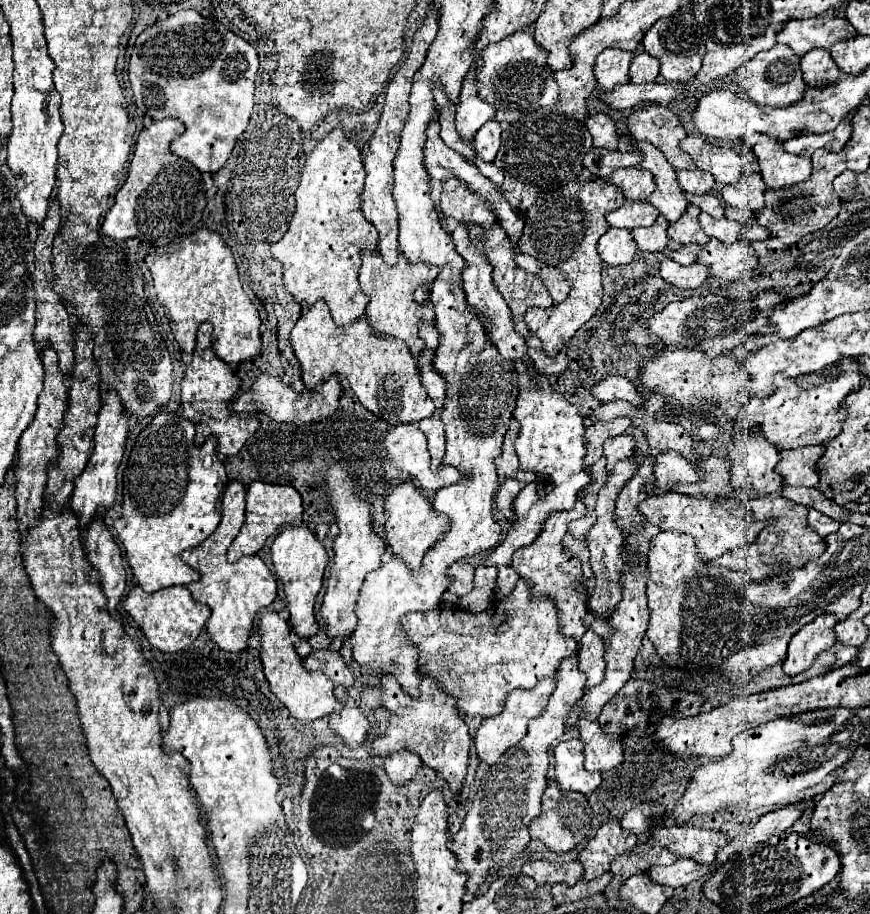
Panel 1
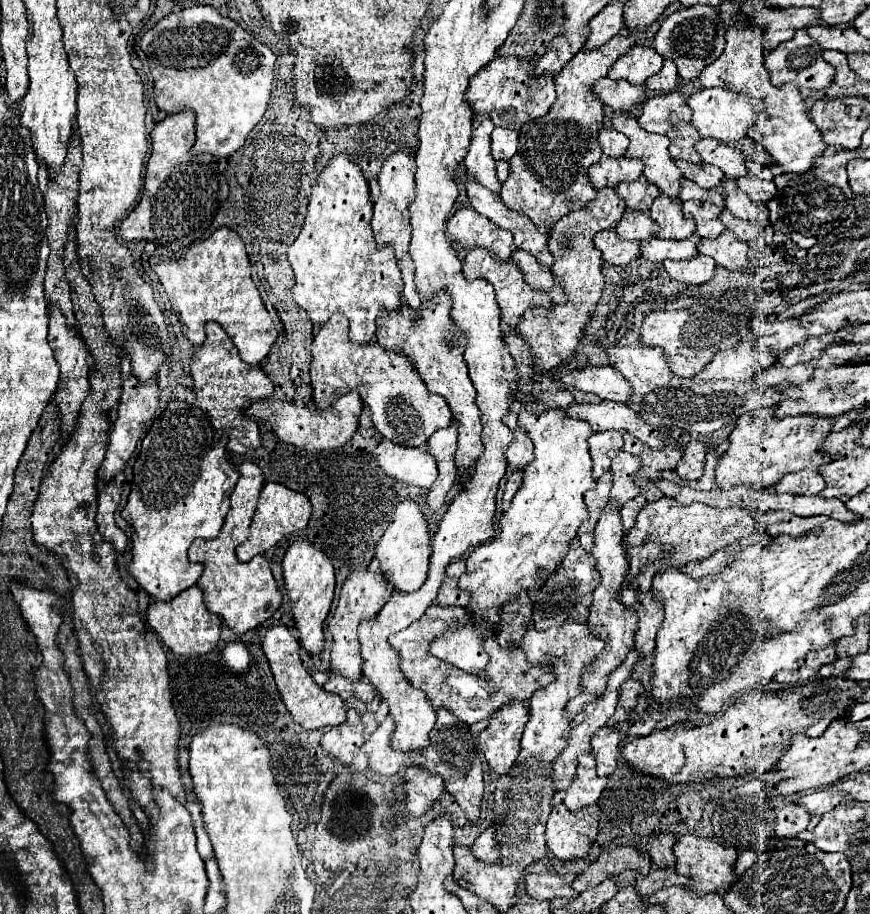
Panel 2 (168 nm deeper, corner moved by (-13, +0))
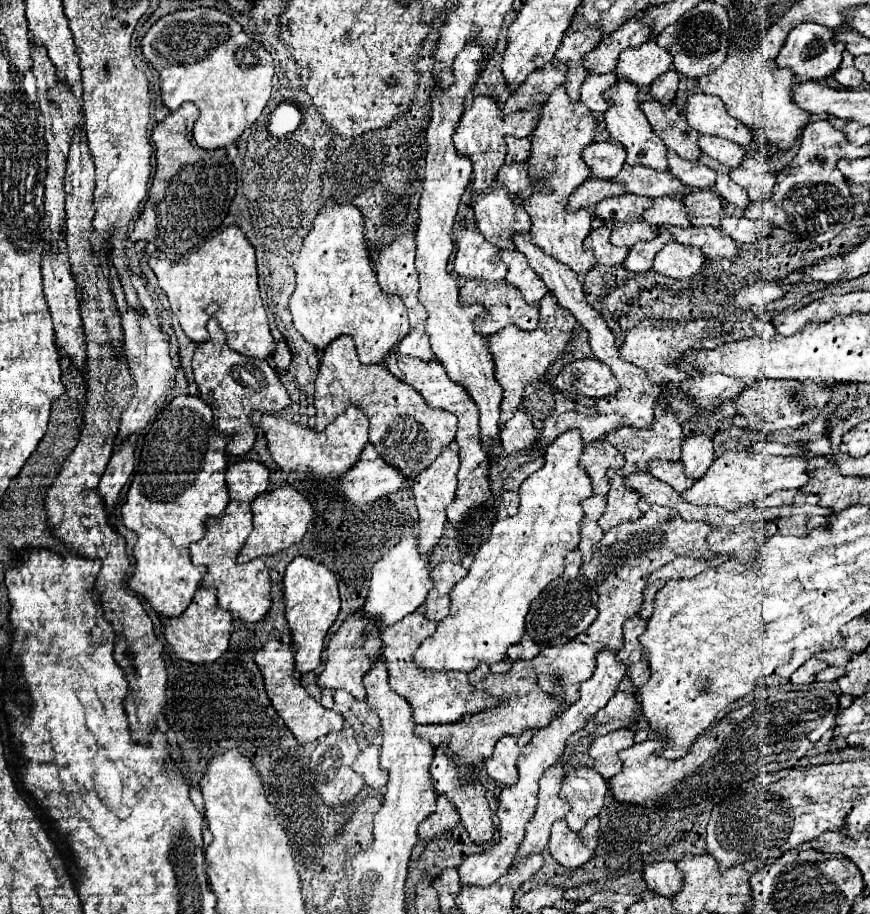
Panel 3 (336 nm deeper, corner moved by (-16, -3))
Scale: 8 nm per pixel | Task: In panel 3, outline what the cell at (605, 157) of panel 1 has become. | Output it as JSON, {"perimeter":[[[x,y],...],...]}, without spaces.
{"perimeter":[[[588,178],[584,184],[580,184],[580,188],[576,188],[574,194],[570,194],[566,208],[568,208],[568,212],[576,212],[580,208],[590,210],[596,202],[600,202],[604,198],[620,196],[622,192],[624,192],[624,188],[620,188],[620,184],[616,184],[612,180]]]}

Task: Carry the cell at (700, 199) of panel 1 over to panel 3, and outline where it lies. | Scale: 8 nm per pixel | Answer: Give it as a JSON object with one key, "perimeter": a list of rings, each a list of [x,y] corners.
{"perimeter":[[[624,164],[624,168],[618,172],[614,180],[616,184],[622,184],[626,192],[648,196],[648,198],[668,194],[668,196],[684,200],[684,196],[690,192],[690,188],[680,184],[680,180],[676,180],[670,172],[658,172],[658,170],[644,168],[644,166]]]}

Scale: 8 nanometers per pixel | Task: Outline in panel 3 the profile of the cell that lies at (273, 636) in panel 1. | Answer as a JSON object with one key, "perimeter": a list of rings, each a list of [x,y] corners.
{"perimeter":[[[270,640],[264,648],[260,648],[254,656],[254,662],[258,664],[262,678],[264,678],[264,688],[268,698],[272,700],[274,710],[278,712],[278,716],[284,720],[284,724],[290,728],[290,732],[294,734],[296,740],[304,742],[314,742],[322,736],[326,736],[328,732],[340,732],[344,726],[344,718],[334,712],[334,710],[326,710],[322,708],[316,700],[312,700],[304,686],[300,684],[300,674],[294,668],[294,650],[290,644],[282,644],[280,640]]]}

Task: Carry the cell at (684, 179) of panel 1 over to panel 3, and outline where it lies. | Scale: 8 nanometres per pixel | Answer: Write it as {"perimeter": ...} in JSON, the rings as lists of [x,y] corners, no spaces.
{"perimeter":[[[668,150],[666,154],[668,158],[668,170],[672,172],[672,176],[676,176],[682,184],[690,186],[690,188],[712,188],[716,182],[716,172],[710,170],[708,166],[702,166],[700,162],[688,162],[676,156],[676,152]]]}

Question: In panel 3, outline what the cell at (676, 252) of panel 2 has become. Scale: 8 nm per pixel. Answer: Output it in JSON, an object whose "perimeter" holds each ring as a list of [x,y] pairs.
{"perimeter":[[[656,236],[654,240],[648,242],[638,242],[628,250],[628,256],[624,258],[624,268],[630,272],[648,272],[652,268],[652,258],[656,256],[656,252],[668,242],[672,240],[672,236]]]}

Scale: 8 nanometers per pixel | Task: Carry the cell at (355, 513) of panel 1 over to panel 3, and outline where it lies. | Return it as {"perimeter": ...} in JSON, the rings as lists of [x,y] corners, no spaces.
{"perimeter":[[[356,612],[352,616],[348,616],[348,620],[340,626],[340,630],[330,638],[328,646],[326,646],[326,662],[324,662],[324,670],[318,676],[318,686],[322,690],[346,690],[350,692],[356,700],[364,700],[366,692],[364,692],[364,684],[362,678],[368,674],[368,670],[372,668],[372,658],[380,652],[382,642],[378,640],[378,630],[372,630],[368,636],[362,634],[364,624],[368,624],[368,618],[364,618],[362,612]]]}

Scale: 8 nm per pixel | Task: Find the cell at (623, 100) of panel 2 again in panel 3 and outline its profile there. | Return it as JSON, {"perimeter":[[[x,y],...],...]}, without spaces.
{"perimeter":[[[588,74],[582,88],[580,88],[580,100],[588,106],[592,112],[606,112],[608,102],[602,98],[602,92],[608,90],[610,84],[614,84],[616,74]]]}

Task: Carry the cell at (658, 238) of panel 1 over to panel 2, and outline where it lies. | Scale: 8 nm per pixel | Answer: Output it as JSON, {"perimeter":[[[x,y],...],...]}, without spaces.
{"perimeter":[[[663,193],[657,197],[657,201],[649,209],[651,217],[659,223],[661,231],[657,233],[659,239],[689,239],[695,233],[695,221],[685,219],[681,213],[681,205],[675,201],[669,201]]]}

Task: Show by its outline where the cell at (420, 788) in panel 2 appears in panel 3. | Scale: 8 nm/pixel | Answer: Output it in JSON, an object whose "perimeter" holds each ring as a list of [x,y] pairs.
{"perimeter":[[[438,796],[436,812],[432,812],[432,816],[428,816],[428,820],[424,820],[424,824],[420,824],[418,836],[420,836],[422,844],[428,844],[432,840],[438,840],[446,832],[450,832],[458,822],[460,822],[460,816],[458,816],[456,808],[452,808],[452,804],[448,804],[448,800],[444,800],[444,796]]]}

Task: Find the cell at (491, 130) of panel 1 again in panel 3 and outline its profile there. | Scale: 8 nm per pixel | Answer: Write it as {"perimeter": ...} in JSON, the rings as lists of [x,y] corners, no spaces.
{"perimeter":[[[508,136],[506,140],[506,148],[508,148],[508,154],[506,154],[506,162],[512,164],[512,162],[524,162],[528,160],[530,156],[530,138],[512,138]]]}

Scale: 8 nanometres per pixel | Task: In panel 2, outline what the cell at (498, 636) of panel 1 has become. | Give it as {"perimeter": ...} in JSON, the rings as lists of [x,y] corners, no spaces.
{"perimeter":[[[431,605],[431,609],[427,609],[425,615],[419,621],[415,621],[407,629],[403,629],[403,631],[389,637],[389,643],[401,655],[401,671],[405,673],[405,677],[409,677],[409,681],[417,689],[427,693],[427,697],[433,701],[435,709],[447,707],[449,711],[453,711],[459,717],[459,721],[465,721],[467,725],[473,725],[477,721],[491,719],[493,713],[501,705],[505,705],[513,699],[527,701],[537,689],[541,689],[541,687],[555,681],[551,661],[547,665],[531,665],[525,659],[525,655],[521,653],[521,649],[509,651],[509,649],[499,647],[497,631],[493,627],[485,627],[485,635],[483,635],[483,649],[489,655],[489,665],[485,667],[487,669],[485,677],[469,675],[469,673],[449,665],[449,663],[433,657],[429,653],[429,645],[433,643],[433,639],[441,637],[449,629],[461,629],[461,625],[465,625],[465,627],[475,625],[473,619],[467,615],[467,611],[463,607]]]}

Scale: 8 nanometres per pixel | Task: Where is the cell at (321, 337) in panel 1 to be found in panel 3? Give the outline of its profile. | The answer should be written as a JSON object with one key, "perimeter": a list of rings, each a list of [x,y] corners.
{"perimeter":[[[350,336],[336,338],[322,352],[320,372],[315,381],[314,406],[315,429],[318,432],[334,422],[334,418],[348,406],[360,406],[370,420],[370,444],[374,444],[378,456],[398,468],[408,482],[414,482],[414,478],[426,470],[456,436],[456,416],[428,408],[424,398],[414,392],[412,386],[396,380],[396,376],[380,364],[360,364]]]}

